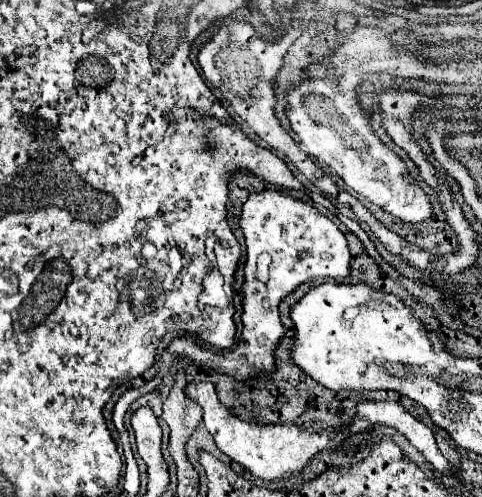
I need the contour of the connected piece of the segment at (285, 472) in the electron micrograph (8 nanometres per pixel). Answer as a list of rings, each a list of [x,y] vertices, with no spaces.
[[[210,382],[202,384],[188,384],[186,386],[188,398],[192,398],[198,406],[204,410],[204,426],[214,436],[216,446],[230,456],[234,462],[238,462],[242,468],[250,470],[256,478],[262,480],[288,480],[290,474],[302,474],[304,468],[310,464],[314,456],[324,452],[330,442],[330,432],[308,432],[306,428],[294,426],[294,424],[252,424],[236,418],[226,410],[216,396],[216,390]]]

